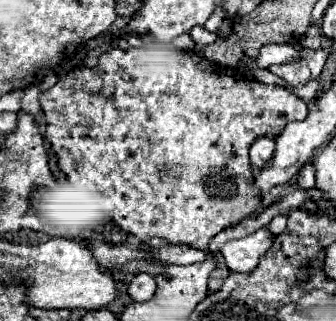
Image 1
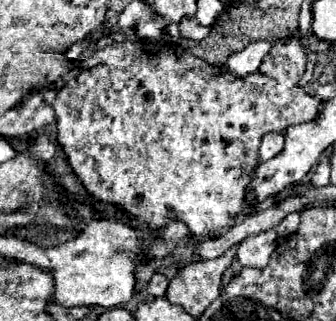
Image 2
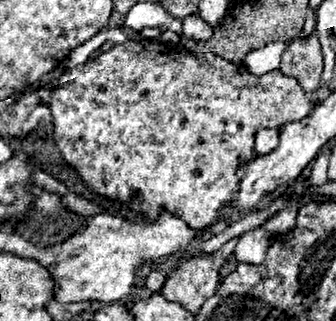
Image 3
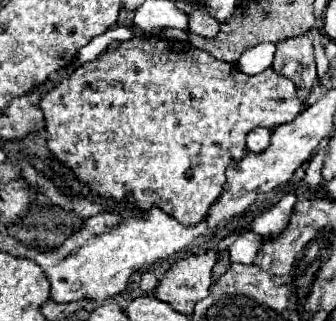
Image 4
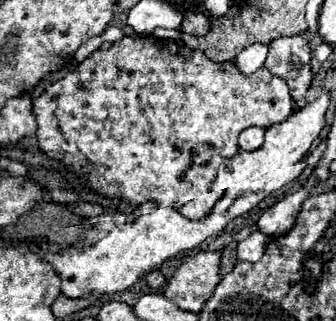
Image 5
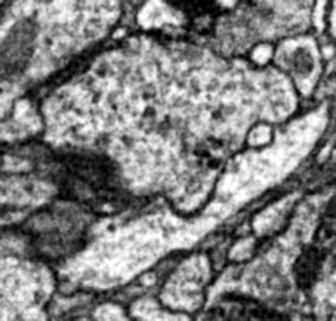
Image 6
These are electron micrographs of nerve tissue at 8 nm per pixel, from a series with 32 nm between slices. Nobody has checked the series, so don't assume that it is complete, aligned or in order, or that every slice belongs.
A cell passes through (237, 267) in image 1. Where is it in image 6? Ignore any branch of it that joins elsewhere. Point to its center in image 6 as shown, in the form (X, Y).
(243, 250)

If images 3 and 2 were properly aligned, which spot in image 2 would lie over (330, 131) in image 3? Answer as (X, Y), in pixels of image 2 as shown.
(334, 133)

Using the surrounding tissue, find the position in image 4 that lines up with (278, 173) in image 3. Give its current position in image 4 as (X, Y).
(270, 174)

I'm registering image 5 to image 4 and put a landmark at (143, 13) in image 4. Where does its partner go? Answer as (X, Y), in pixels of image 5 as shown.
(136, 14)

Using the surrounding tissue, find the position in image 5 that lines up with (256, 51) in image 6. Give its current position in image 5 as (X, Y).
(249, 52)

